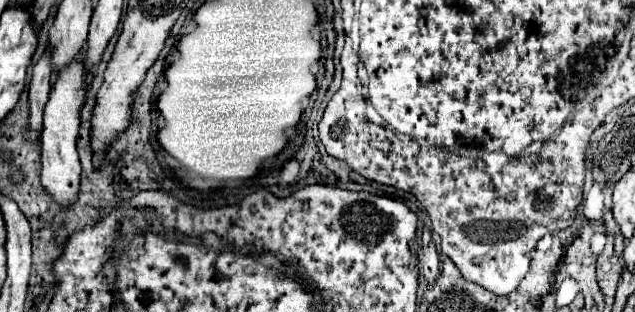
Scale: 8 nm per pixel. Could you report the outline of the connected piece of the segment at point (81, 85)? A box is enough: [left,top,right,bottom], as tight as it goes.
[41,61,87,207]

